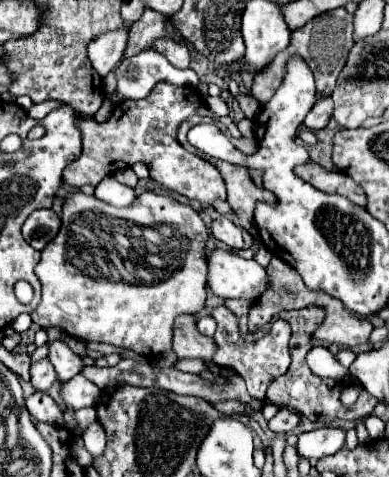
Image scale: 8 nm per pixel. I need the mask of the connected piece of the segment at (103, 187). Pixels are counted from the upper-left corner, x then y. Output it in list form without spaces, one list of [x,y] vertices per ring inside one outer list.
[[[108,175],[108,179],[102,179],[96,185],[94,197],[114,207],[128,207],[134,201],[134,189],[122,185],[114,175]]]

